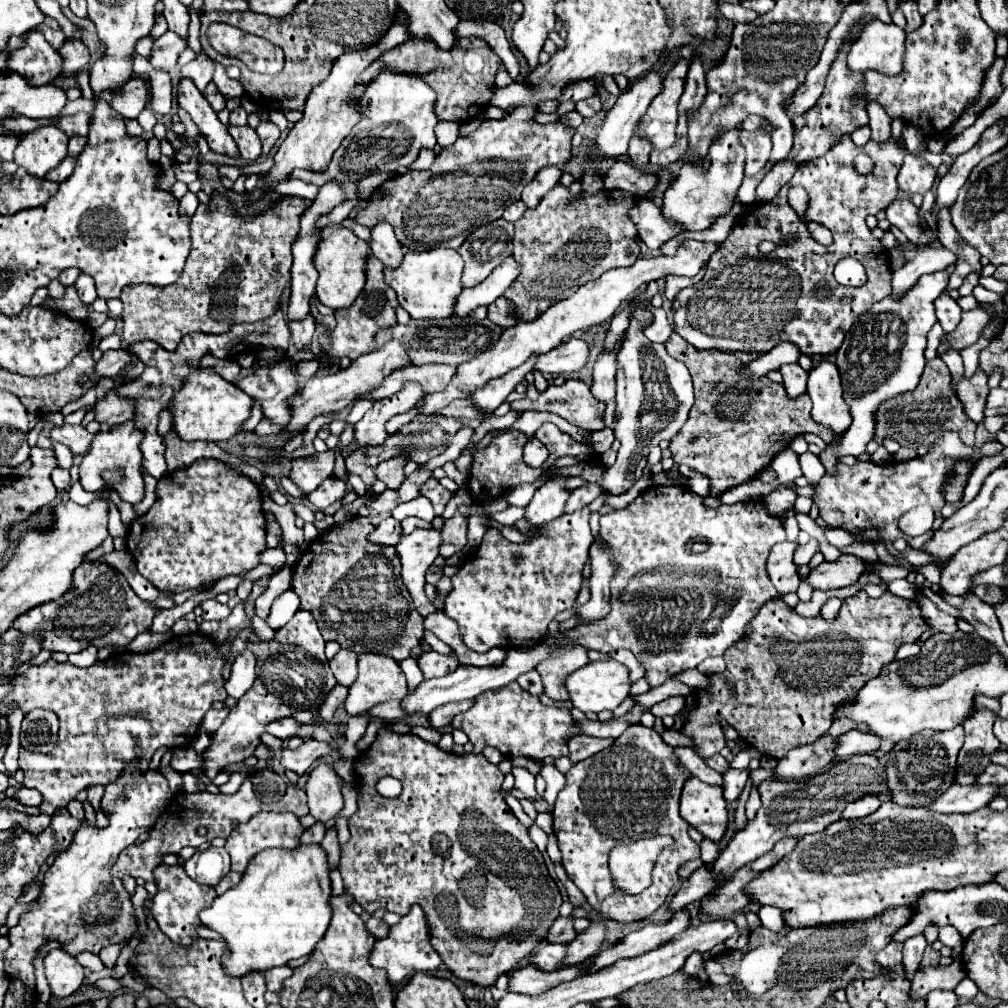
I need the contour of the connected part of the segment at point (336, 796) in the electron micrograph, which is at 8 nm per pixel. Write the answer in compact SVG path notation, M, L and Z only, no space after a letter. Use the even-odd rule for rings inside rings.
M319 763L311 771L305 791L309 797L309 813L317 821L329 821L339 813L339 811L329 811L329 807L343 807L341 785L343 779L335 773L335 769L329 763Z

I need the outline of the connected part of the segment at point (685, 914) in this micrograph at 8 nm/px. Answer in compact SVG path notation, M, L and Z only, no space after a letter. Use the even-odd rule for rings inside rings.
M684 908L673 915L670 921L661 921L661 923L651 923L645 925L643 929L629 933L621 943L617 943L611 949L601 951L601 955L597 955L597 963L593 965L593 971L609 967L611 963L625 959L625 957L637 957L643 953L649 953L657 947L661 947L663 943L667 943L667 939L671 939L677 933L684 931L689 925L689 911Z

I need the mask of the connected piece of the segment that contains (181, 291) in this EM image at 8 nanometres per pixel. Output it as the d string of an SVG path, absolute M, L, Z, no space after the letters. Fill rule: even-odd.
M213 191L209 205L199 205L191 219L191 253L187 265L177 283L169 287L137 284L125 287L121 293L123 301L123 339L129 345L141 341L155 341L163 349L175 351L177 341L187 333L227 333L233 325L255 323L275 315L281 307L281 295L291 281L291 243L297 237L297 223L307 207L303 197L283 197L269 209L255 215L241 215L231 199L221 191Z

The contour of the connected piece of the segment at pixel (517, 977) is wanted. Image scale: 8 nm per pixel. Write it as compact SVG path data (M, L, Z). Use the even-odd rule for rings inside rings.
M595 955L587 957L585 961L577 965L569 965L569 967L561 967L553 971L543 971L537 965L527 965L509 975L509 991L525 993L525 995L545 993L547 989L553 989L559 983L565 983L575 979L577 975L583 975L593 963L595 963Z

